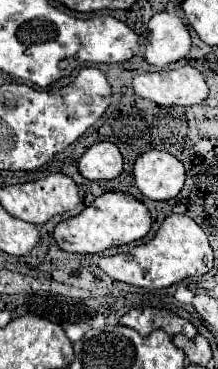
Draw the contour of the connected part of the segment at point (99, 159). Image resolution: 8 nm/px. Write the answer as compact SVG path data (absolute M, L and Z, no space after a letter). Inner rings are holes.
M99 142L85 150L79 160L79 172L87 180L113 180L123 172L123 156L111 142Z

